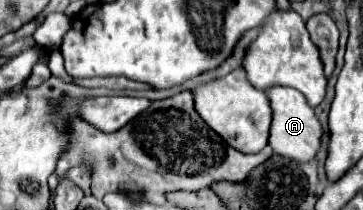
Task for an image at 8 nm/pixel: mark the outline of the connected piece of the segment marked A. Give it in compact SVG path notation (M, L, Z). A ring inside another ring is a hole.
M272 86L272 88L266 90L266 96L268 96L270 106L272 106L272 126L270 126L268 144L272 146L274 154L294 158L296 162L312 160L318 152L320 136L322 136L322 128L320 128L320 122L314 114L312 106L308 106L306 98L294 88Z

